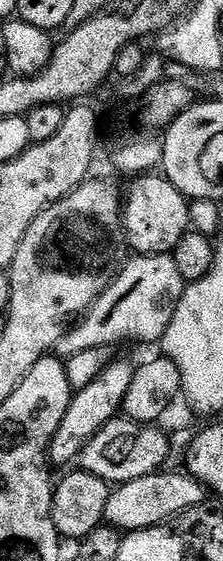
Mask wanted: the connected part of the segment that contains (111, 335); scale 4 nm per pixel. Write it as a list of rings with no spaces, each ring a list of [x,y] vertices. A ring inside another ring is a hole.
[[[137,255],[121,269],[121,274],[96,294],[87,310],[85,322],[78,329],[70,328],[59,349],[71,355],[85,355],[88,349],[109,345],[112,341],[158,342],[167,322],[169,296],[182,288],[183,280],[169,255]],[[73,329],[73,330],[72,330]],[[70,332],[70,333],[69,333]],[[69,335],[69,338],[68,338]]]

